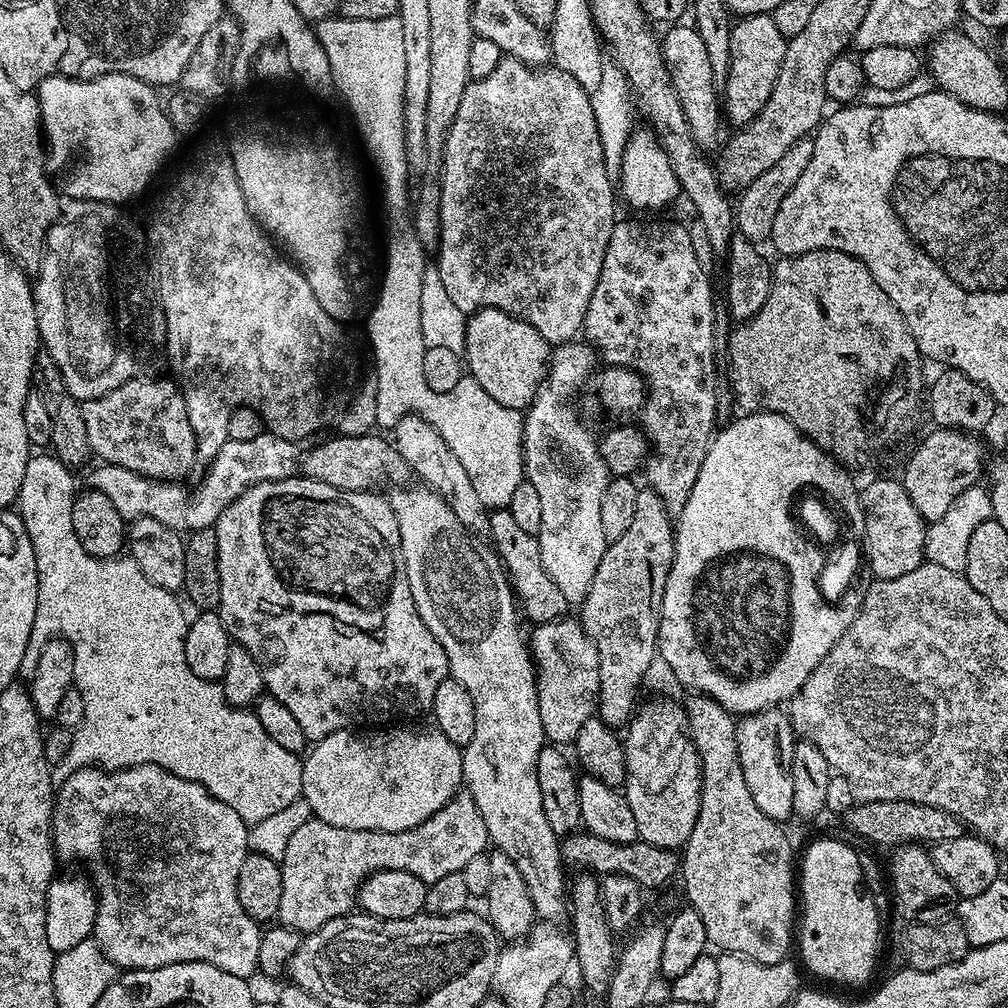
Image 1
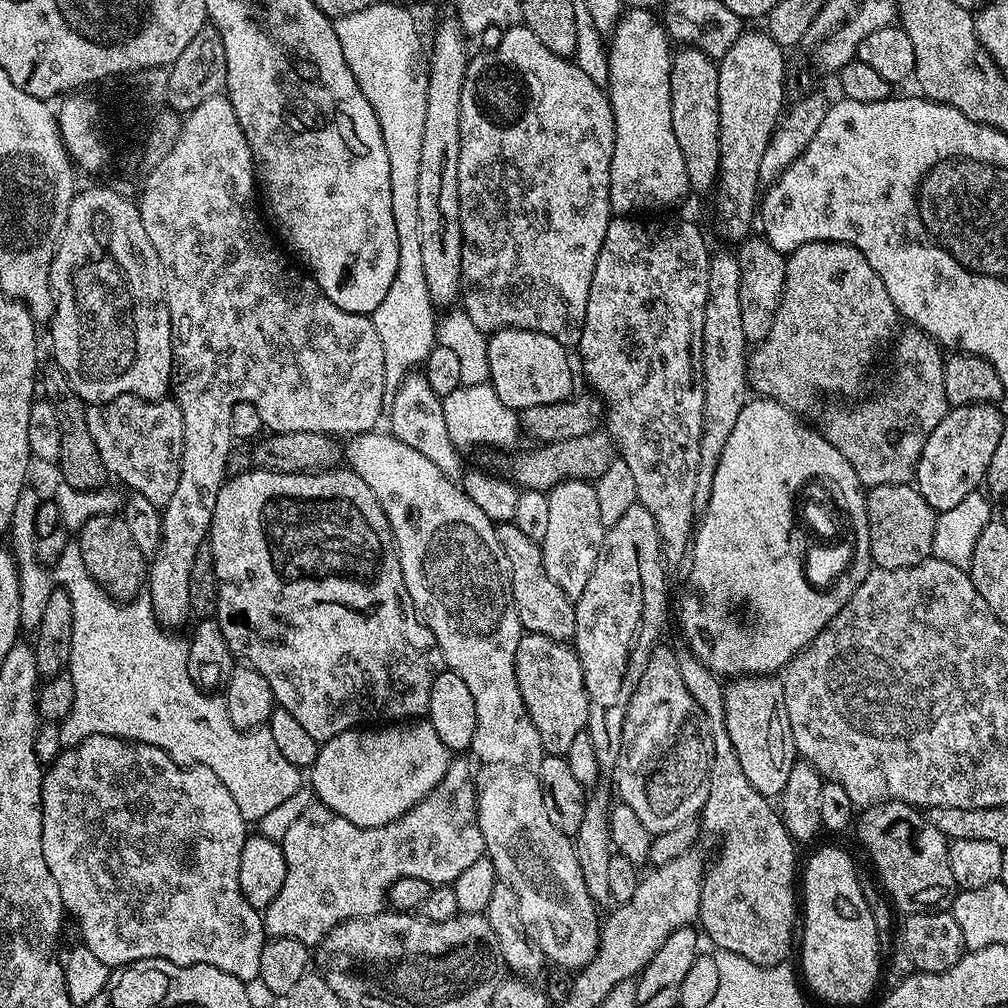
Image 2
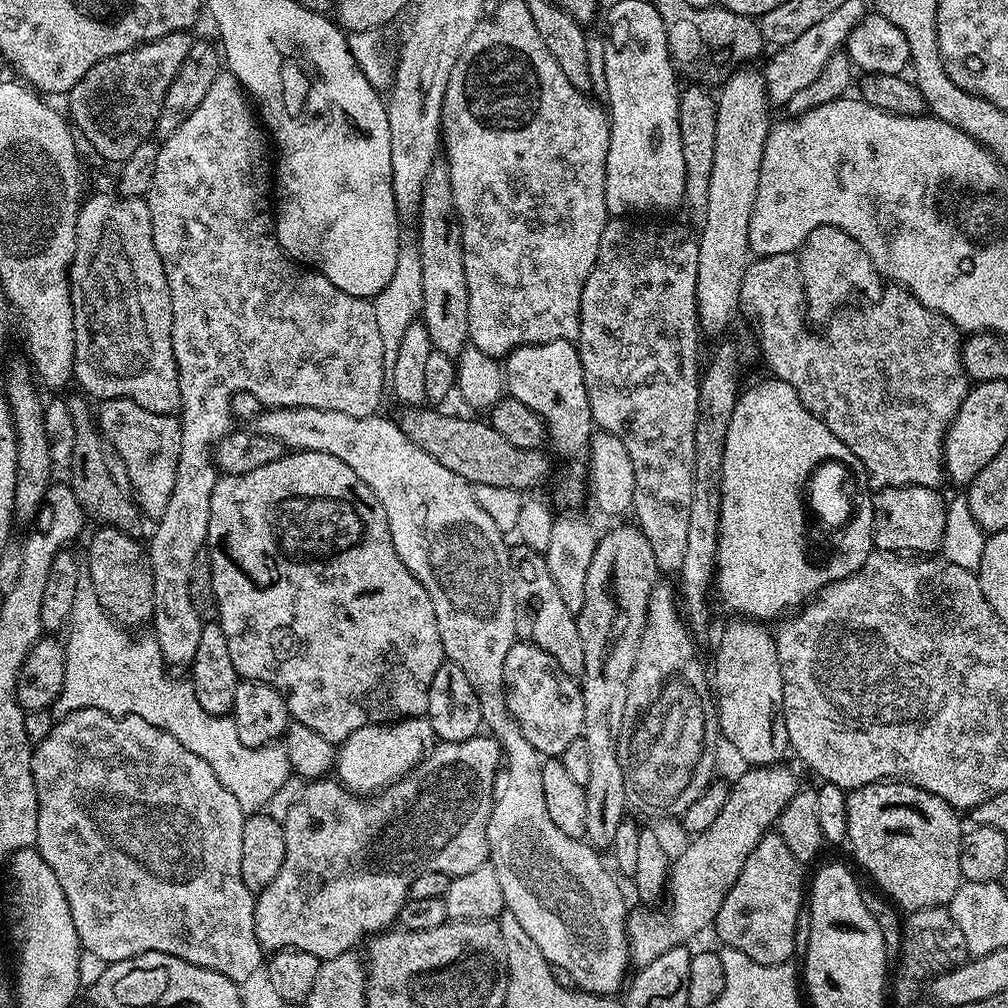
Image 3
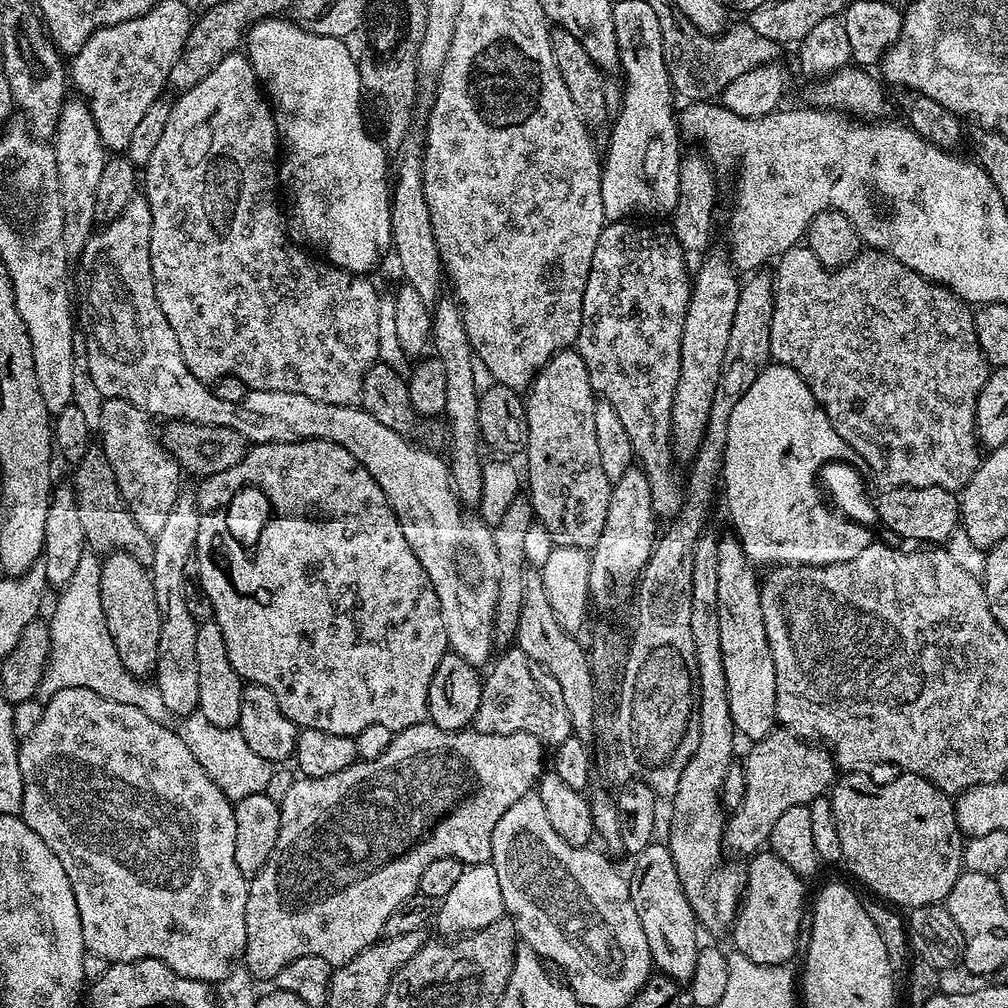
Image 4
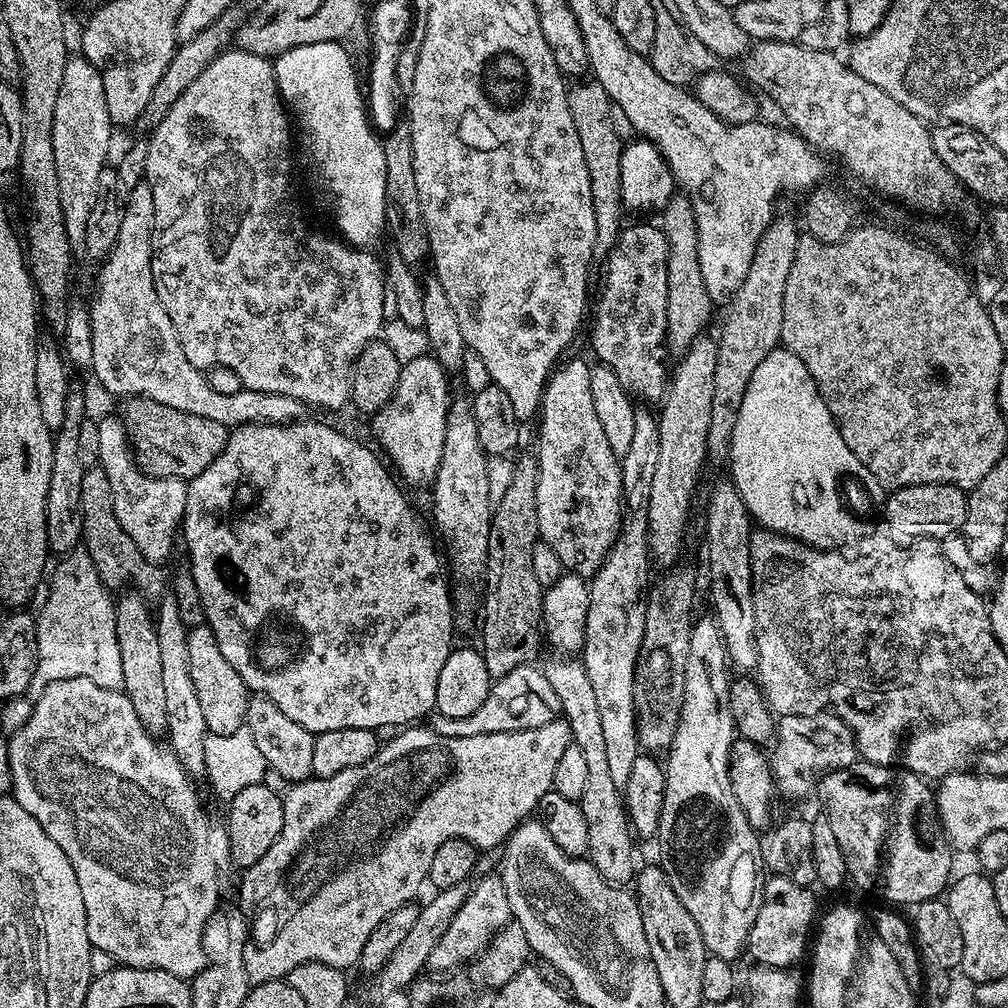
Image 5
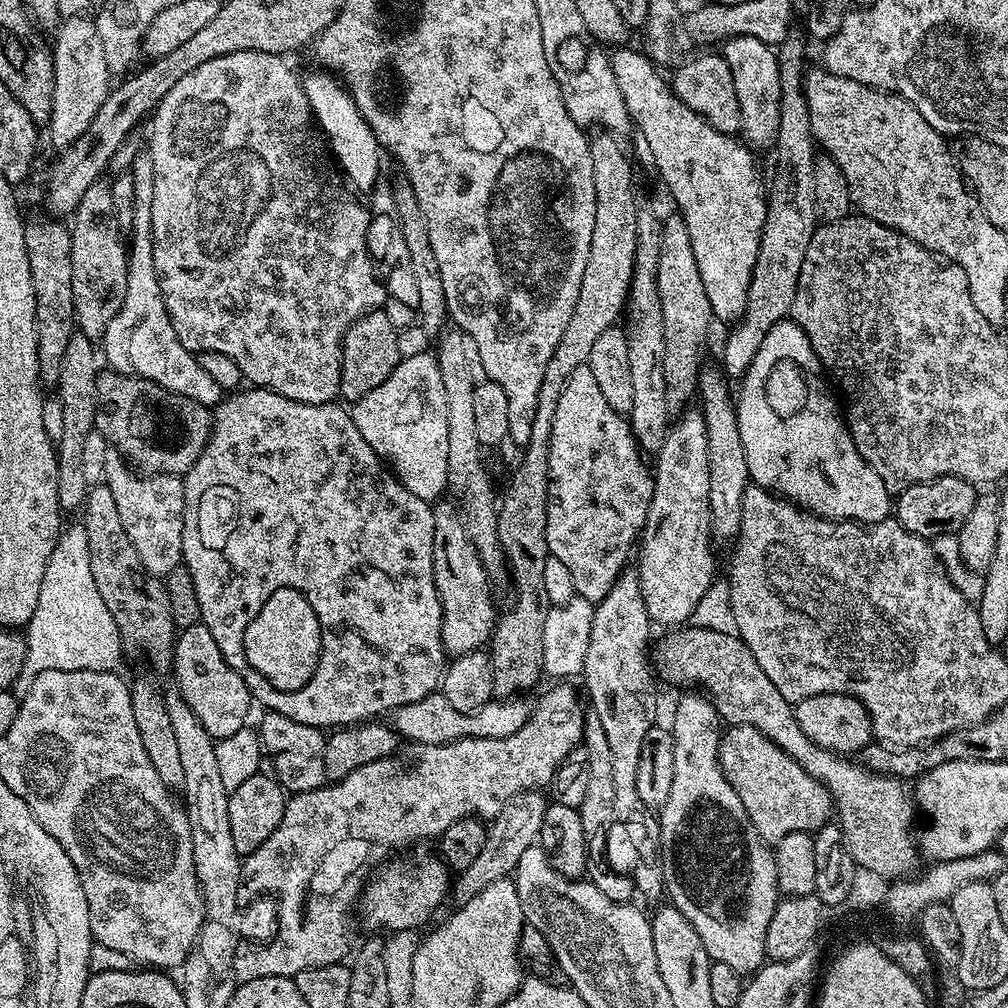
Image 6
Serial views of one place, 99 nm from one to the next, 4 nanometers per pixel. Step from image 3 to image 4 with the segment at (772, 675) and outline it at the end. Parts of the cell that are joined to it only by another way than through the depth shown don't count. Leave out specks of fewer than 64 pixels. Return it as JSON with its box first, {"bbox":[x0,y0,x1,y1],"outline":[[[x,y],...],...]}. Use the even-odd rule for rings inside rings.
{"bbox":[716,535,778,742],"outline":[[[721,535],[718,542],[718,586],[716,587],[718,627],[722,637],[722,670],[726,670],[726,698],[730,702],[732,727],[739,735],[741,732],[742,735],[749,736],[749,741],[755,742],[770,735],[778,724],[774,658],[770,658],[770,646],[766,642],[766,622],[762,622],[762,598],[757,569],[749,560],[746,550],[742,550],[735,535],[727,535]]]}

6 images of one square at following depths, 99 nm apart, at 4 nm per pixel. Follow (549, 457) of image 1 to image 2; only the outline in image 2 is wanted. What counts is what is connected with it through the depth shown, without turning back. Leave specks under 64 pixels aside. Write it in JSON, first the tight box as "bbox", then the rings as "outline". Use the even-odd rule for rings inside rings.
{"bbox":[542,479,606,601],"outline":[[[568,479],[554,485],[548,492],[550,518],[546,538],[542,541],[546,574],[562,589],[562,594],[572,601],[582,598],[590,574],[594,574],[594,562],[598,562],[600,547],[606,528],[598,514],[598,497],[595,483],[587,479]]]}

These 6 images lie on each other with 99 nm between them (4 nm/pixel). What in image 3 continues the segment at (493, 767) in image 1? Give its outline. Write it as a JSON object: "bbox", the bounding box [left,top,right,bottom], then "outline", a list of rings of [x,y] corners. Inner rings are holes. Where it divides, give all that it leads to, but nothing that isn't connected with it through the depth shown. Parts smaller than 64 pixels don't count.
{"bbox":[254,408,630,996],"outline":[[[264,408],[254,421],[255,431],[270,438],[278,438],[285,449],[297,452],[321,452],[342,458],[370,490],[386,514],[390,526],[390,538],[398,558],[422,582],[430,602],[434,602],[434,618],[438,618],[438,634],[442,638],[445,657],[451,663],[462,666],[474,694],[480,699],[482,724],[496,737],[502,749],[502,767],[496,773],[496,786],[492,813],[488,819],[488,859],[498,874],[502,886],[502,898],[507,911],[518,918],[526,934],[551,962],[553,969],[565,972],[577,989],[612,996],[625,987],[630,972],[630,945],[628,943],[628,913],[630,904],[624,901],[624,892],[616,885],[617,877],[608,873],[600,861],[601,853],[584,840],[562,834],[546,810],[546,798],[542,790],[542,757],[520,733],[518,722],[510,714],[504,697],[504,666],[510,646],[517,643],[514,626],[514,594],[510,590],[509,545],[504,545],[505,533],[494,526],[492,519],[478,506],[478,498],[472,493],[473,485],[452,470],[446,470],[442,462],[430,458],[426,450],[414,446],[406,434],[402,434],[395,419],[387,420],[384,414],[354,418],[338,410],[314,410],[313,408]]]}

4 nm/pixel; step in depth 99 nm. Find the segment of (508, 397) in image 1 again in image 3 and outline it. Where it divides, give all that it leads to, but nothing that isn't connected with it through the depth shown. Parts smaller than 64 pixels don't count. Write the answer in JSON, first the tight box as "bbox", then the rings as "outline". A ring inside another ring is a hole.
{"bbox":[502,340,594,461],"outline":[[[571,340],[527,344],[508,353],[502,367],[507,395],[530,406],[543,418],[546,440],[552,443],[553,450],[564,460],[587,461],[594,421],[590,398],[586,398],[579,347]]]}

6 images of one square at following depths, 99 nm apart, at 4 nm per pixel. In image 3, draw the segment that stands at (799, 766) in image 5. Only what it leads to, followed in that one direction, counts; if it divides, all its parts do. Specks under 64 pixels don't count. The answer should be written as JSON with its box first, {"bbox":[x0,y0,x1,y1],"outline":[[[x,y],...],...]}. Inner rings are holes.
{"bbox":[628,763,802,970],"outline":[[[783,763],[752,766],[729,787],[725,806],[718,818],[706,830],[691,837],[688,845],[680,852],[680,857],[671,861],[668,869],[666,897],[668,909],[655,912],[652,908],[633,907],[628,913],[628,943],[630,964],[639,970],[650,966],[654,958],[666,954],[679,944],[687,945],[691,936],[699,934],[703,928],[713,927],[718,910],[726,894],[738,882],[746,858],[758,846],[767,832],[773,831],[782,810],[790,798],[800,791],[802,781]]]}

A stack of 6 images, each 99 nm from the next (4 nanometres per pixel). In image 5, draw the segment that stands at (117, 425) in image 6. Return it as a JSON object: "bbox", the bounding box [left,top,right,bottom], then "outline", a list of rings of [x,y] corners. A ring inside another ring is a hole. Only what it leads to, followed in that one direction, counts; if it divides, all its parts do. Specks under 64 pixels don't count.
{"bbox":[118,396,229,482],"outline":[[[130,396],[123,401],[118,409],[118,415],[126,426],[128,443],[132,446],[132,455],[136,457],[136,464],[147,476],[169,476],[175,480],[185,482],[193,480],[222,450],[228,441],[229,425],[214,422],[210,418],[200,418],[198,414],[190,414],[182,410],[174,410],[162,402],[147,400],[145,396]]]}

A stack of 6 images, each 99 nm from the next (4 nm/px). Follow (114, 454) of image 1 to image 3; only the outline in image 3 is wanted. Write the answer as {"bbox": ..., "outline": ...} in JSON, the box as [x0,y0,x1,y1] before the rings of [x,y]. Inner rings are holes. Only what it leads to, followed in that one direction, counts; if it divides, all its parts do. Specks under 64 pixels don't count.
{"bbox":[98,400,182,518],"outline":[[[101,400],[100,418],[98,428],[103,439],[116,451],[115,455],[126,466],[128,475],[128,488],[134,497],[134,503],[145,517],[159,518],[166,510],[166,502],[170,502],[170,490],[174,490],[174,474],[178,466],[178,454],[180,453],[180,439],[182,430],[180,420],[172,414],[158,414],[138,406],[133,400]]]}

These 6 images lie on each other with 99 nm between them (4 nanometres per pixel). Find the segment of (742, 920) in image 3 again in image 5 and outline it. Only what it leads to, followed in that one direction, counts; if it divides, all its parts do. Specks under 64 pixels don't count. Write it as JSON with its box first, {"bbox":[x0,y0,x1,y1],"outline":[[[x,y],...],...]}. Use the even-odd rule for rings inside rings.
{"bbox":[746,875,818,968],"outline":[[[769,875],[765,879],[762,906],[758,906],[758,918],[754,918],[754,926],[750,926],[746,949],[747,955],[752,955],[757,965],[766,968],[791,968],[799,965],[803,956],[805,959],[810,948],[810,937],[814,932],[814,921],[818,916],[816,896],[812,891],[811,887],[790,882],[790,878]]]}

